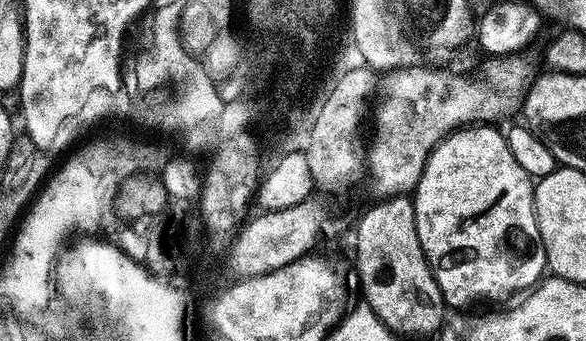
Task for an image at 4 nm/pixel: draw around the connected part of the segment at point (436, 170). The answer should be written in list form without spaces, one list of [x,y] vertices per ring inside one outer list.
[[[475,124],[449,134],[434,147],[412,191],[416,232],[442,293],[442,301],[450,308],[466,306],[477,298],[506,298],[517,290],[529,291],[543,281],[548,270],[546,249],[534,211],[534,182],[530,174],[516,164],[505,133],[498,128],[494,124]]]

